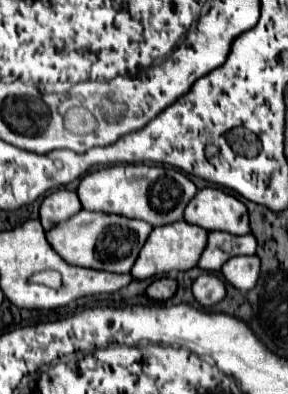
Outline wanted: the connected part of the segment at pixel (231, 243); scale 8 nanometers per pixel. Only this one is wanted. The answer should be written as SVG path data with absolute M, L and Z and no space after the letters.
M215 230L215 232L209 232L209 240L207 240L207 246L201 254L199 266L203 270L217 272L217 270L221 270L221 266L229 258L239 256L239 254L255 254L255 250L257 250L257 238L255 236L251 236L251 234L235 236L229 232Z

